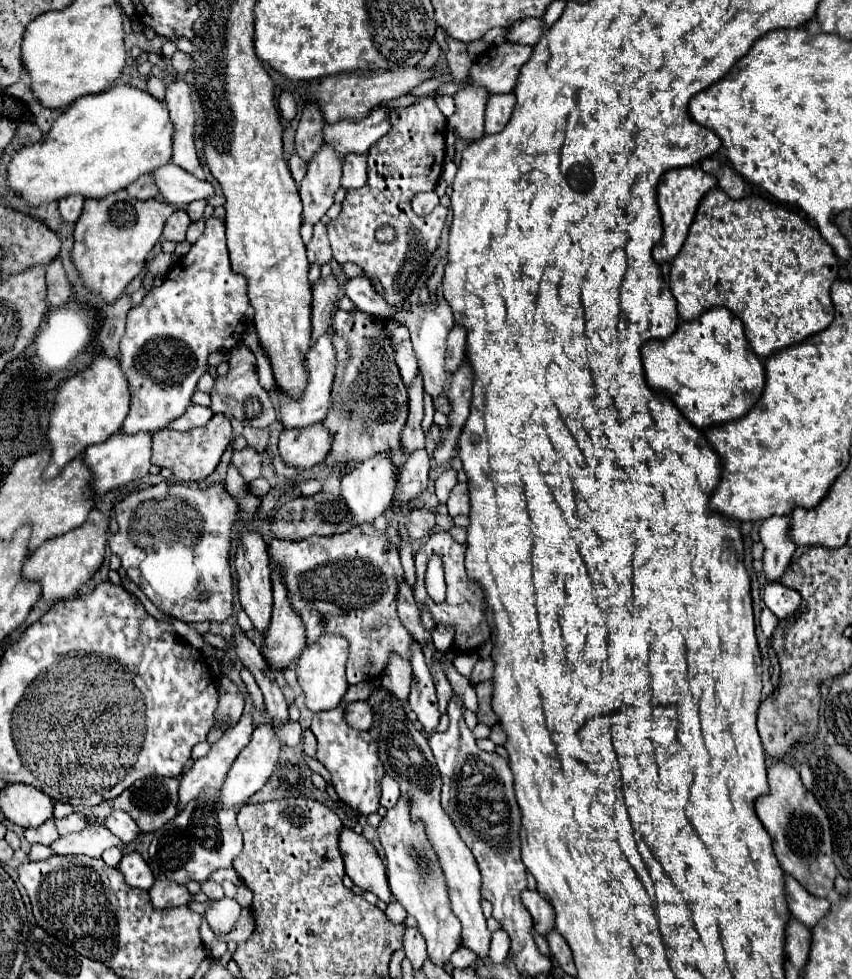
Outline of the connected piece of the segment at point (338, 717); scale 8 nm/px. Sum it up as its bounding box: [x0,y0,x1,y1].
[311,705,385,815]

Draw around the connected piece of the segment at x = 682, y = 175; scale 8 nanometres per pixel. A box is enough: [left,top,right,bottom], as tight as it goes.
[653,165,717,263]

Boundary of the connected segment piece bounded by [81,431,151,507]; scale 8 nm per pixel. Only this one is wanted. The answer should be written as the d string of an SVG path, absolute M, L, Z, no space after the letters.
M119 431L115 437L109 437L105 443L87 447L87 451L83 453L81 459L83 459L83 463L87 465L87 469L91 473L89 497L93 501L93 507L97 507L99 501L103 499L103 495L109 493L111 489L145 477L149 473L149 467L151 467L149 457L151 457L151 435L149 433L125 435L125 433Z

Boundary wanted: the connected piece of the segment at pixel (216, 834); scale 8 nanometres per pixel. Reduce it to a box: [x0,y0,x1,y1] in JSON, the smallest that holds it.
[149,793,243,885]

